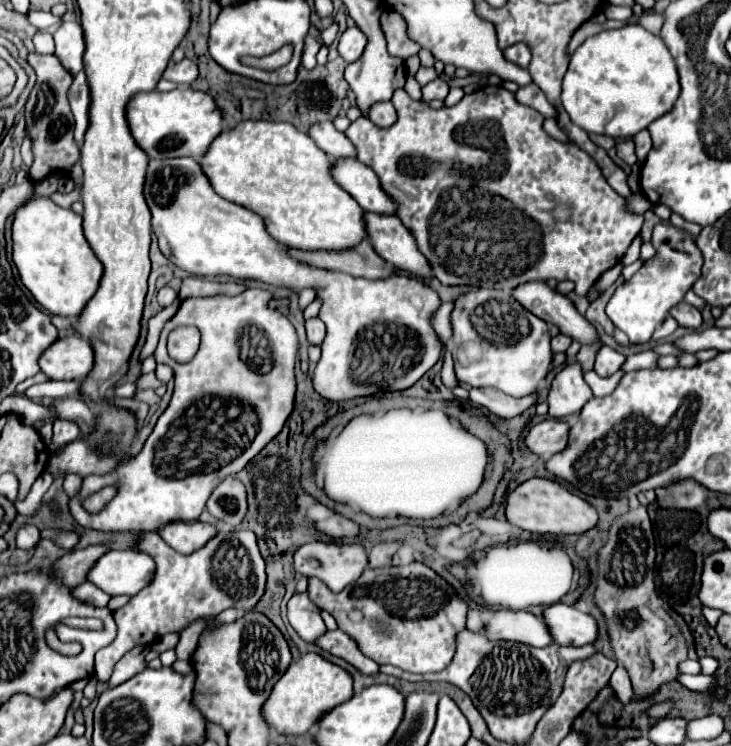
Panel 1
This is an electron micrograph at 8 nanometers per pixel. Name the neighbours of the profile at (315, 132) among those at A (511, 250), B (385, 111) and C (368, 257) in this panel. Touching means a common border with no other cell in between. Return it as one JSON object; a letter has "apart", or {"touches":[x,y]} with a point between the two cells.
{"A":{"touches":[351,143]},"B":"apart","C":"apart"}

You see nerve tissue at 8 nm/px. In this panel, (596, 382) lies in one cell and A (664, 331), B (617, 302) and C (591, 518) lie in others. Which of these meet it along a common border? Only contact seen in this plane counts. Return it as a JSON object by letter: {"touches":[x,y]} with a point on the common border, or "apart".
{"A":"apart","B":"apart","C":"apart"}

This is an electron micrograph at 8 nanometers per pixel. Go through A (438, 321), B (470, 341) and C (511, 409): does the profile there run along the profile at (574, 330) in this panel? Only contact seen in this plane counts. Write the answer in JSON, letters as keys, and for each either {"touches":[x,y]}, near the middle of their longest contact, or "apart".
{"A":"apart","B":{"touches":[527,309]},"C":"apart"}

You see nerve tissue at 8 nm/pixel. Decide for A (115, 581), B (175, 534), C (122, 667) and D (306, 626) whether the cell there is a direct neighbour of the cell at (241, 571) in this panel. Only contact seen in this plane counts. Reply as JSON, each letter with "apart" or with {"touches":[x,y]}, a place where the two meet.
{"A":{"touches":[152,571]},"B":{"touches":[180,551]},"C":{"touches":[124,655]},"D":"apart"}

